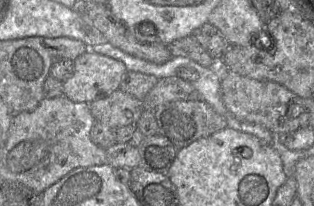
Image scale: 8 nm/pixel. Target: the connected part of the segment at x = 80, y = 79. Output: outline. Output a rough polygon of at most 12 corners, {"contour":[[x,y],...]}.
{"contour":[[91,50],[73,62],[63,95],[92,103],[114,92],[128,71]]}

